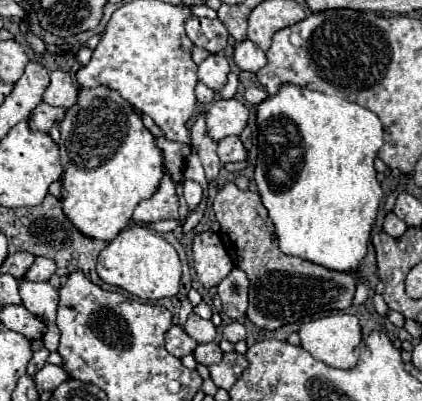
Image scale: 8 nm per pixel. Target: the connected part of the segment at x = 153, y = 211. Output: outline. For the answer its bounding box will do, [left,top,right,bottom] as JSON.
[133,166,179,224]

